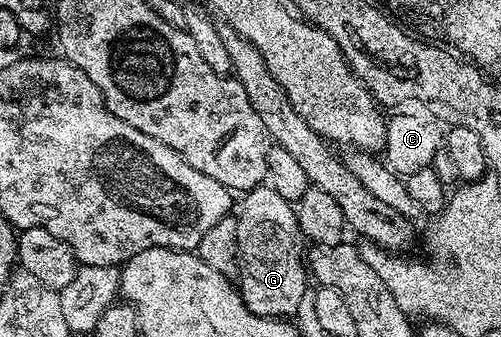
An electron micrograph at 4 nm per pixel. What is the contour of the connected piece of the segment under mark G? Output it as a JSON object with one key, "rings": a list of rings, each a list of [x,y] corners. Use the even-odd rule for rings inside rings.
{"rings":[[[269,186],[251,189],[242,197],[243,209],[237,212],[239,274],[237,287],[245,306],[258,316],[294,317],[301,298],[309,294],[309,268],[305,263],[305,237],[292,201],[281,198]]]}

